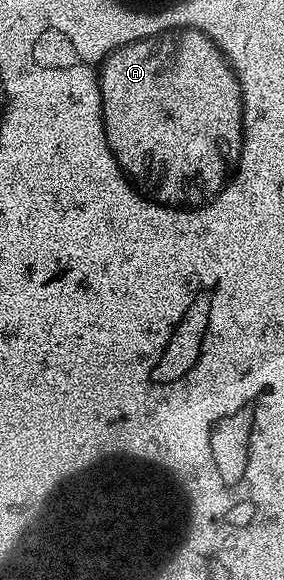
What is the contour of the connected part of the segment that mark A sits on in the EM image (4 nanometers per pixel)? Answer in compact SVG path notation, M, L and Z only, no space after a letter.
M174 28L111 52L98 69L106 142L124 175L149 200L170 208L199 208L228 183L244 145L242 90L228 58L206 34Z

